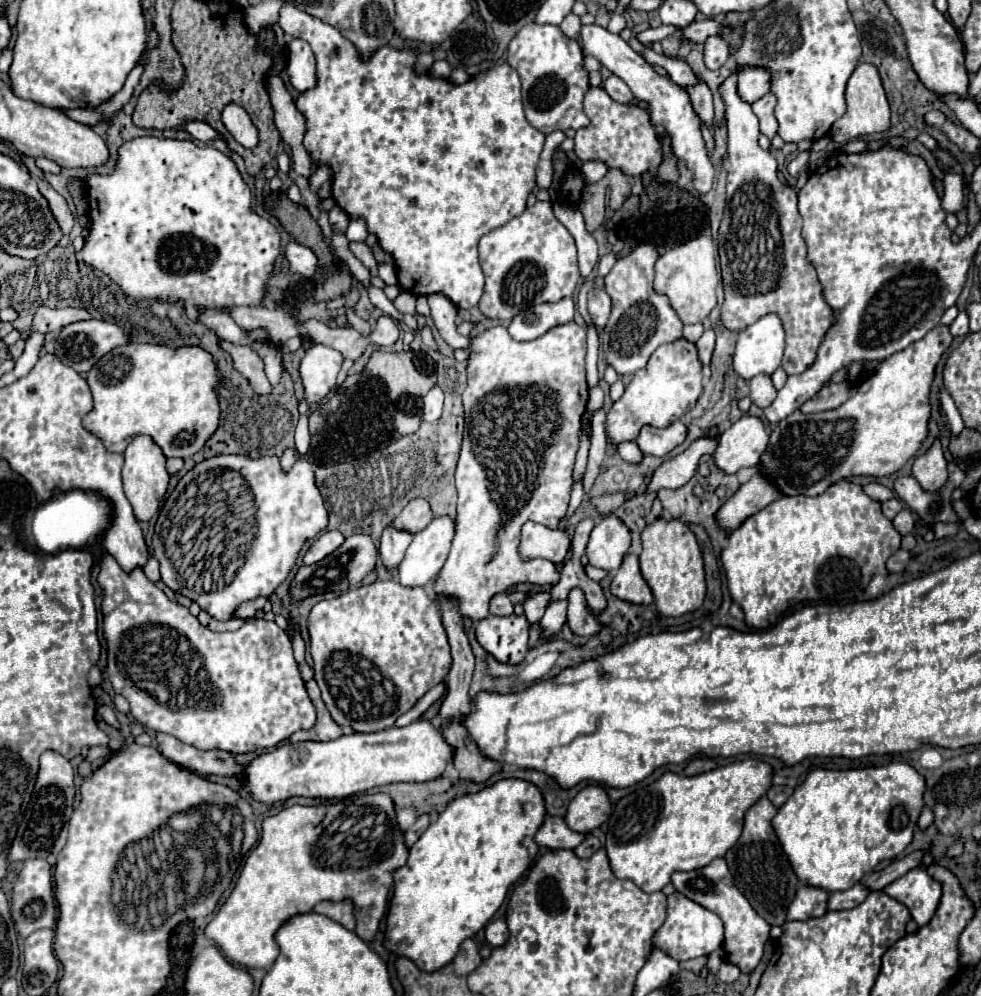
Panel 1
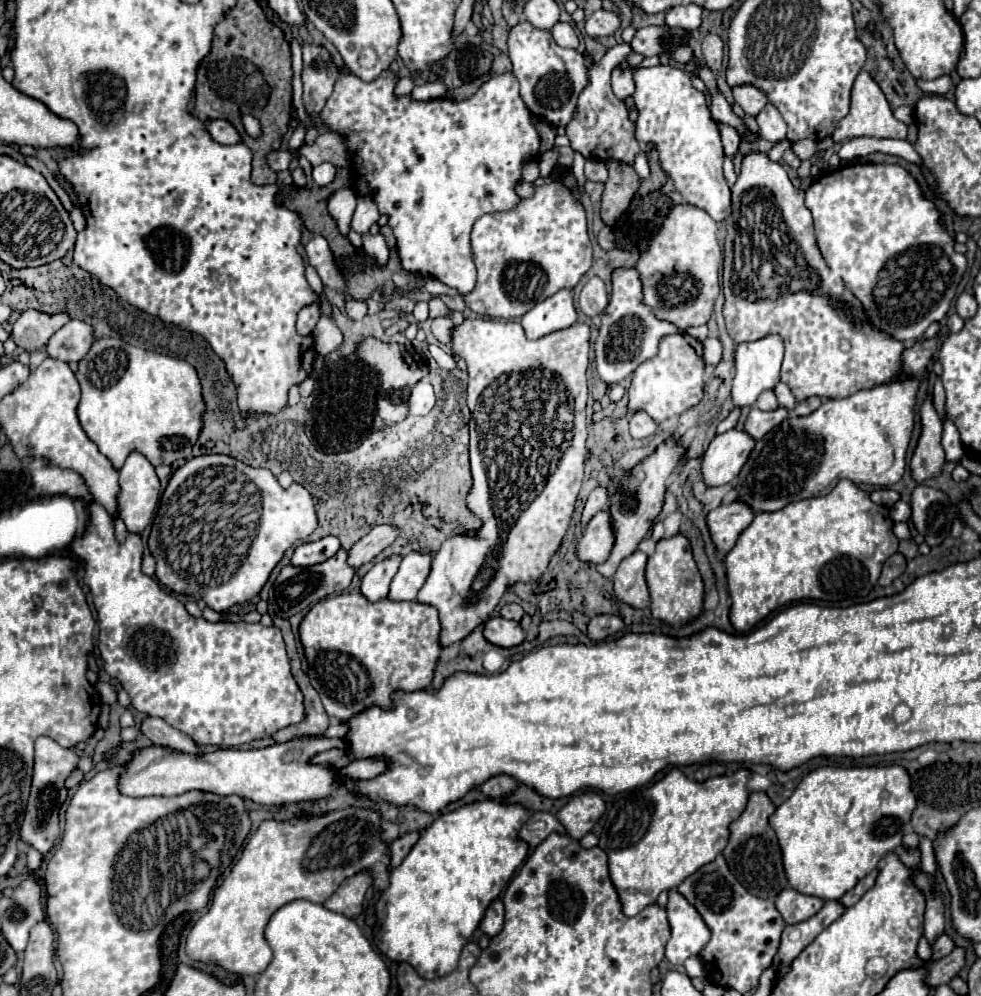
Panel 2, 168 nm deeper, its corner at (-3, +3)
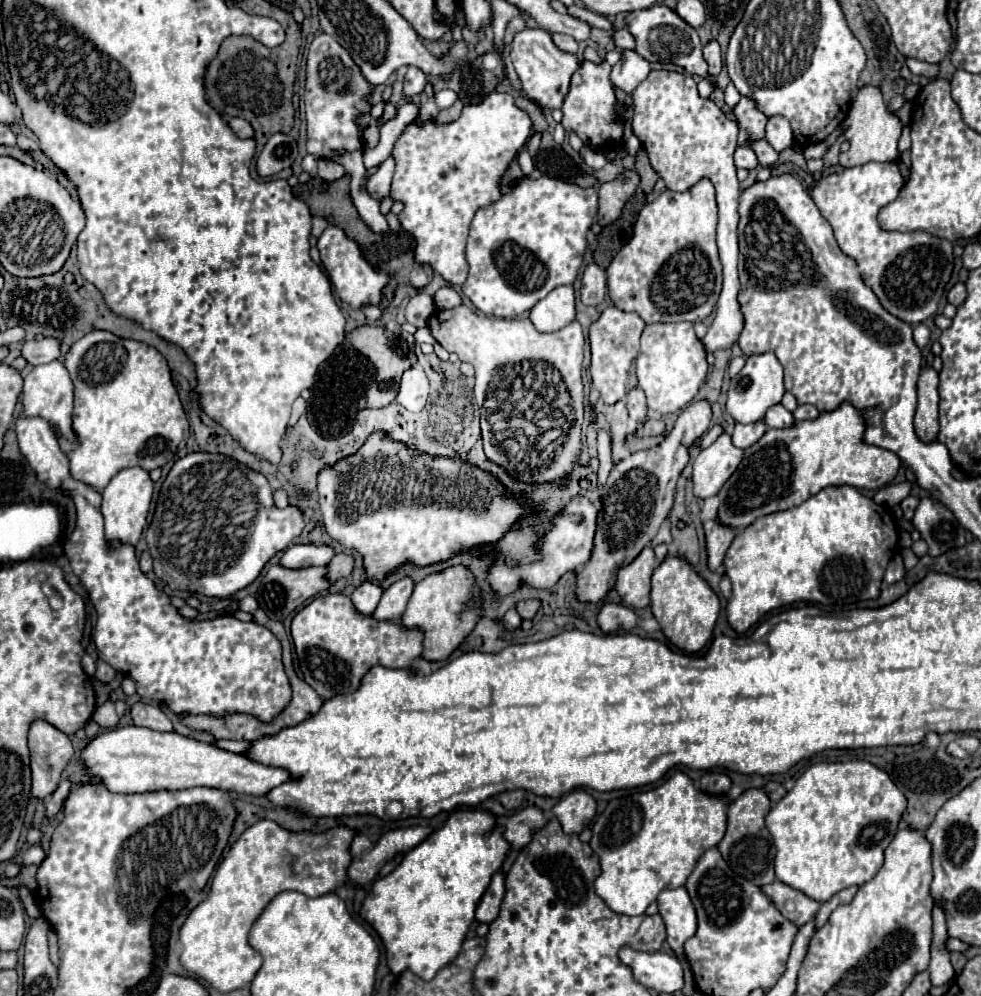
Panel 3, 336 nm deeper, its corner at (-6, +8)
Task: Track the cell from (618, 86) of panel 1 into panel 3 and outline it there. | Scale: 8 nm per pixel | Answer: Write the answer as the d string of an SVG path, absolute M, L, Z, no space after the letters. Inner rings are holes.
M623 51L617 65L611 69L611 81L615 87L625 93L633 93L633 89L647 79L651 65L639 57L635 51Z

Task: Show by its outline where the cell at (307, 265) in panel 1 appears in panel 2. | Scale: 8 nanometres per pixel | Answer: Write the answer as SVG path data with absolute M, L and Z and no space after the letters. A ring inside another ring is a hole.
M314 236L306 246L306 256L308 256L308 264L316 268L320 280L324 282L324 286L336 288L336 290L344 290L346 282L340 276L340 272L334 266L334 258L332 252L328 248L328 242L324 236Z

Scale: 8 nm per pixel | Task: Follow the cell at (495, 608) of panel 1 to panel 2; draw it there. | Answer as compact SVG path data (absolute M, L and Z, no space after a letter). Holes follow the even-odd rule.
M506 604L506 606L502 606L502 610L500 610L500 616L502 616L502 618L510 618L510 620L516 620L516 622L520 622L522 614L524 614L524 610L522 610L520 604Z

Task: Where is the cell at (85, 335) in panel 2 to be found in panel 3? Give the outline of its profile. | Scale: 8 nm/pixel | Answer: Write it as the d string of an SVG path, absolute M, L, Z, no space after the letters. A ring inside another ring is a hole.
M39 339L39 341L25 341L21 347L21 357L29 365L43 365L53 359L61 359L59 341L57 339Z

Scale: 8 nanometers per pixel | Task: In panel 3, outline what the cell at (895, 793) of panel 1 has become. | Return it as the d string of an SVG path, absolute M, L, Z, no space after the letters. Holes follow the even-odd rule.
M867 761L817 763L811 765L793 785L793 789L769 811L765 825L775 845L775 875L785 885L805 893L817 903L829 901L835 893L851 885L863 885L881 869L883 851L897 831L905 795L891 777Z

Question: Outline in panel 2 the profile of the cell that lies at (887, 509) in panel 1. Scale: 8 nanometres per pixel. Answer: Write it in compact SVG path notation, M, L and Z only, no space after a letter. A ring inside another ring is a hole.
M898 500L894 506L892 506L892 510L890 510L890 518L894 520L894 522L906 522L908 518L910 518L910 504L908 502L902 502L902 500Z

